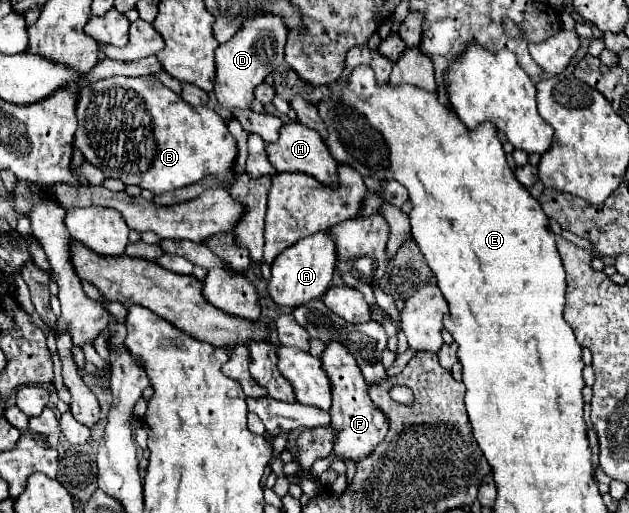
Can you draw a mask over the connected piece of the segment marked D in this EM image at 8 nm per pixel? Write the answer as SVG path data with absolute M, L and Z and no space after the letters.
M258 17L244 25L232 41L220 45L216 49L216 81L214 93L218 103L226 111L234 109L252 109L254 103L254 89L264 83L264 79L274 71L274 67L284 63L284 45L286 45L288 31L284 29L284 21L280 17Z

